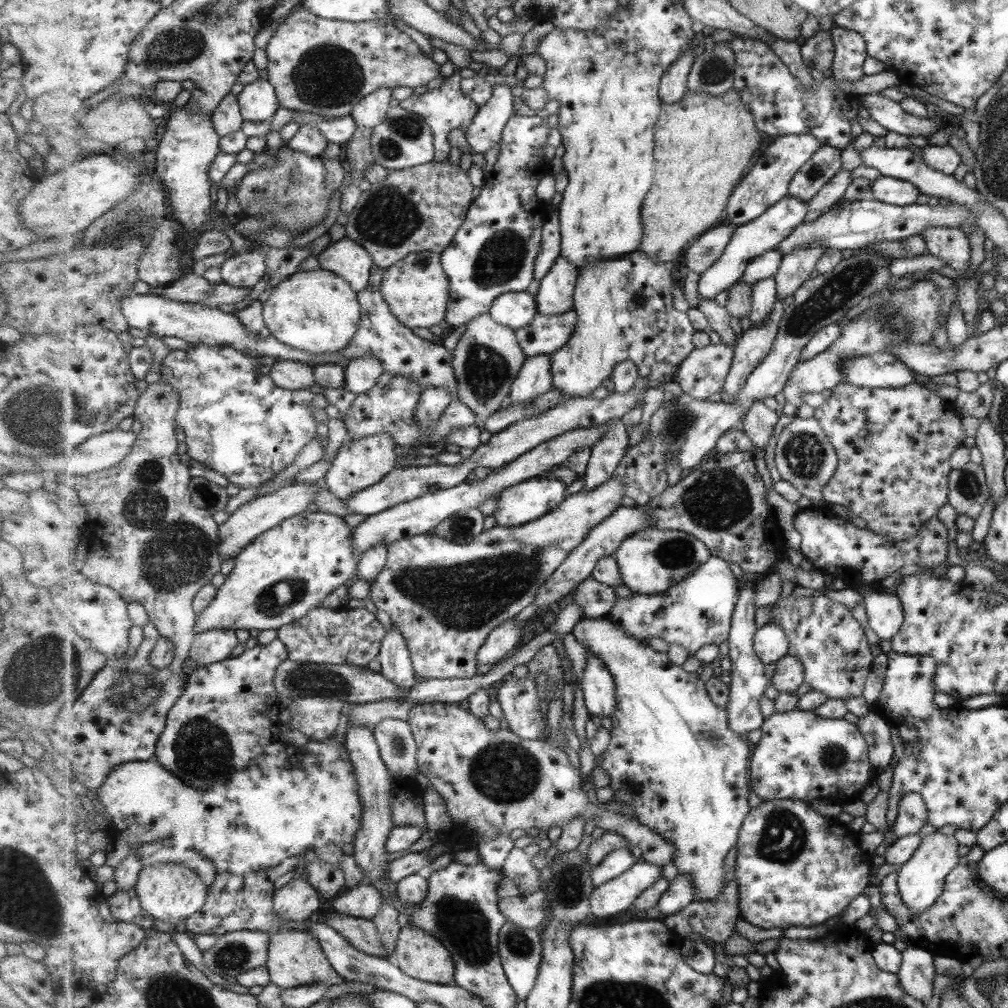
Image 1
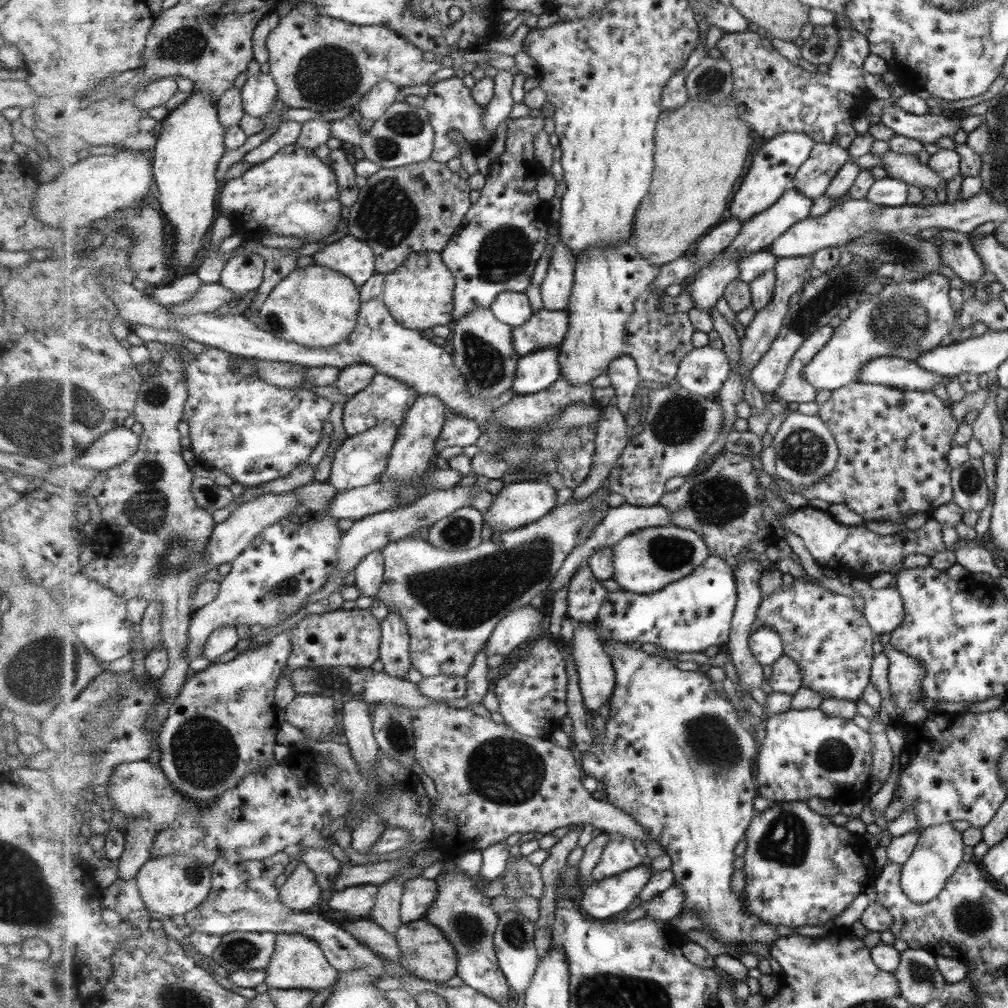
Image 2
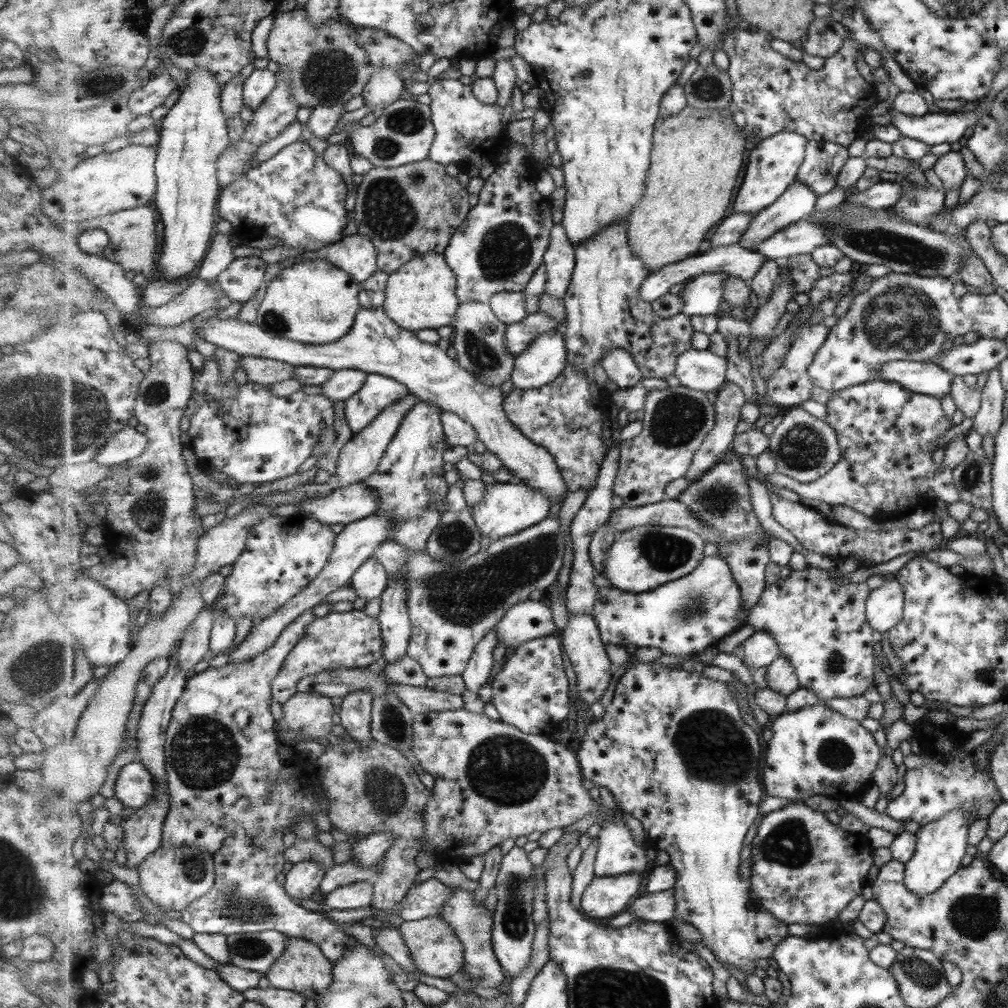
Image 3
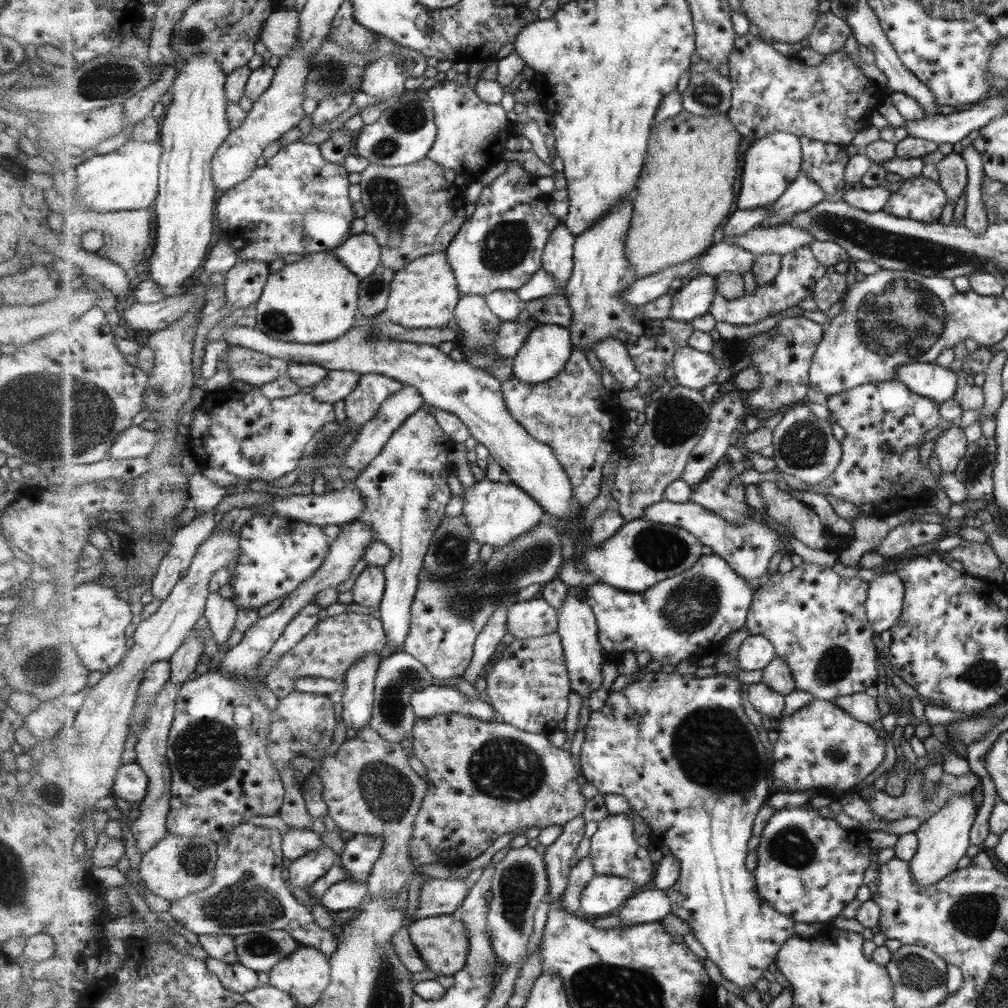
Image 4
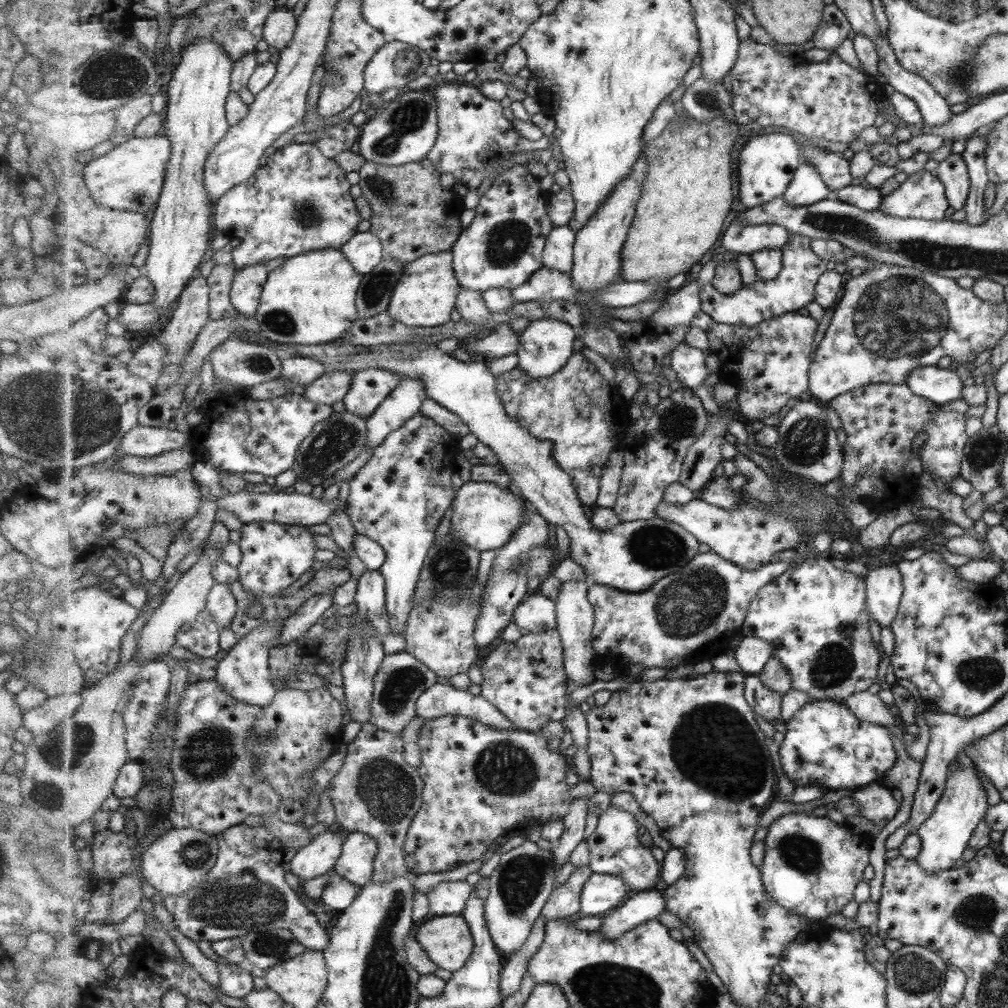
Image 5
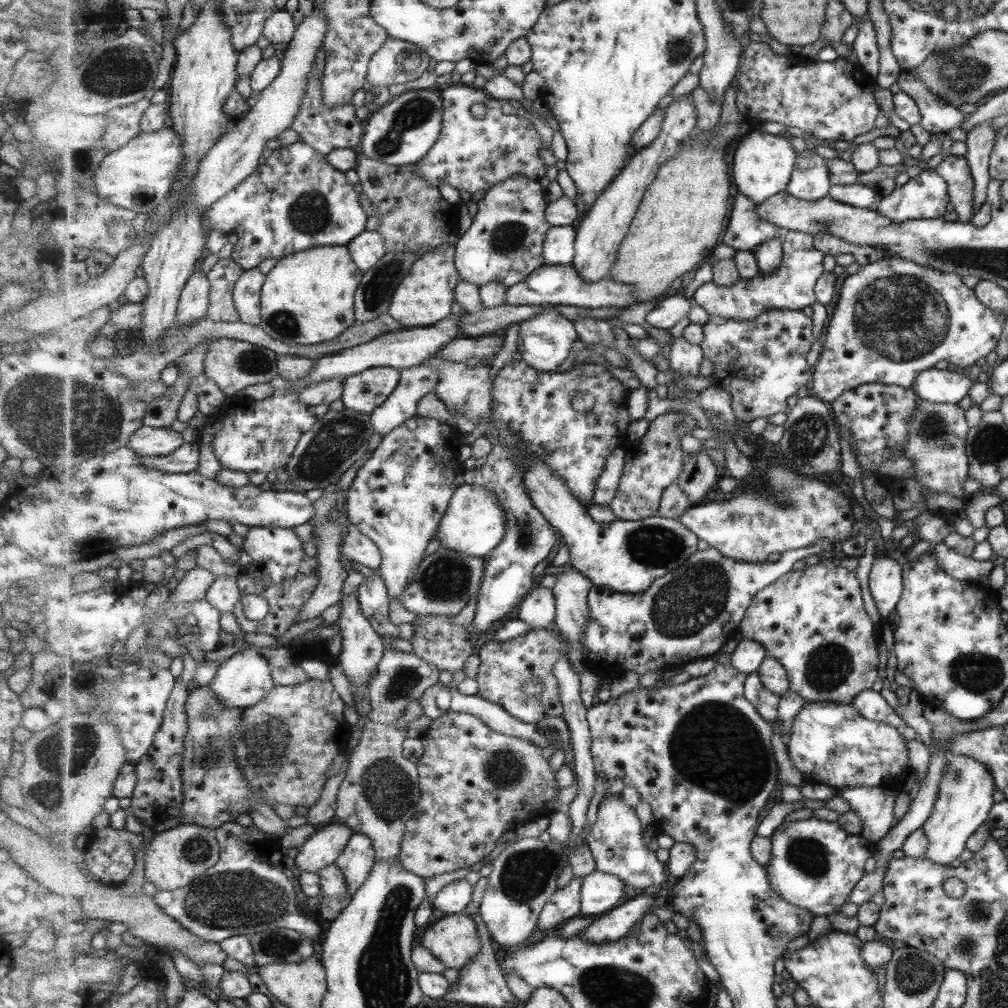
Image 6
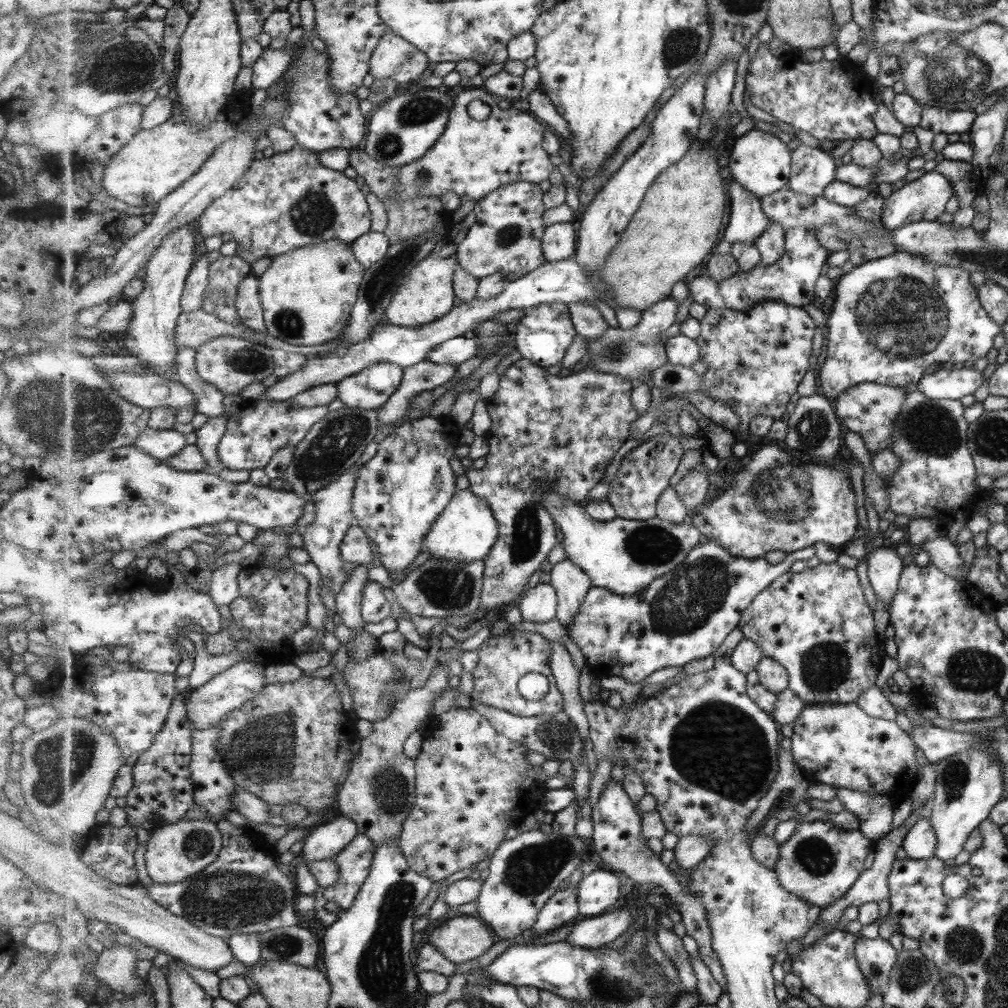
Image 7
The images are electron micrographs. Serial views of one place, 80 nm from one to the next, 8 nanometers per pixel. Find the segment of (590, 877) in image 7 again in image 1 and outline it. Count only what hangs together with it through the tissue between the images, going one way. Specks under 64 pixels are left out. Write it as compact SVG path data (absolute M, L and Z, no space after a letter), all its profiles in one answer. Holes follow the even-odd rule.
M639 859L619 878L602 884L590 898L593 916L607 918L629 910L638 896L663 877L661 867Z

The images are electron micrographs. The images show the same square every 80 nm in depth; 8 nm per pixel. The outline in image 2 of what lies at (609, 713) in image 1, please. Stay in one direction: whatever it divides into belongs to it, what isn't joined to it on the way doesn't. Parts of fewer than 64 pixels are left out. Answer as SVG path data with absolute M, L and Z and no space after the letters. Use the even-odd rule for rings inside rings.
M576 622L576 631L573 634L570 652L577 665L579 674L579 687L583 696L583 703L588 712L596 713L601 706L612 701L616 689L616 672L611 657L607 655L603 642L599 638L599 632L590 628L591 622Z

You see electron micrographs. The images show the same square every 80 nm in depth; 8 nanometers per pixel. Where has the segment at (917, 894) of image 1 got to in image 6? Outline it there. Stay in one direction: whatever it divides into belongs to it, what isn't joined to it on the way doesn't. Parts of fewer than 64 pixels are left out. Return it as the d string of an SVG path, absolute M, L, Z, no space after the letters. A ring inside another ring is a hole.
M947 753L946 765L937 785L937 798L929 818L920 826L926 838L922 857L933 864L948 866L966 848L966 841L984 824L993 806L991 794L995 790L990 770L970 756Z

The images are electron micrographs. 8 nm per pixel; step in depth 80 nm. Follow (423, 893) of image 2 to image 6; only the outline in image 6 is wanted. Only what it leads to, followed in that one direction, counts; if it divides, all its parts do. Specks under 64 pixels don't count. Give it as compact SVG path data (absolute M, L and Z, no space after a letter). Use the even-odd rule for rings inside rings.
M461 879L445 885L431 903L435 909L431 922L438 922L443 914L463 913L471 904L471 900L473 900L473 885L467 880Z

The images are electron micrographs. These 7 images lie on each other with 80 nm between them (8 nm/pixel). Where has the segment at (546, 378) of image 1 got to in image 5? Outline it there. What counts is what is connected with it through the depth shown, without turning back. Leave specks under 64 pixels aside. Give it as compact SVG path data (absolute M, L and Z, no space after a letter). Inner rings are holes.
M541 318L531 321L521 333L517 364L533 378L547 378L557 374L575 354L573 342L578 338L577 328L557 318Z

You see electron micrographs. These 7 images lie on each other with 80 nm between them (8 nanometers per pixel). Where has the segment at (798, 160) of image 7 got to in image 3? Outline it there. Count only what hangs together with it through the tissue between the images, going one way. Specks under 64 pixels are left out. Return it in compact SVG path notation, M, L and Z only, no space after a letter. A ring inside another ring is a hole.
M800 181L791 185L774 205L768 206L755 216L739 242L740 245L753 250L780 230L814 216L817 197L813 190Z

